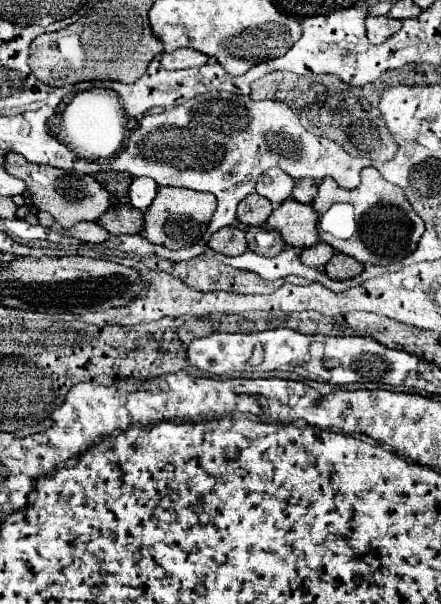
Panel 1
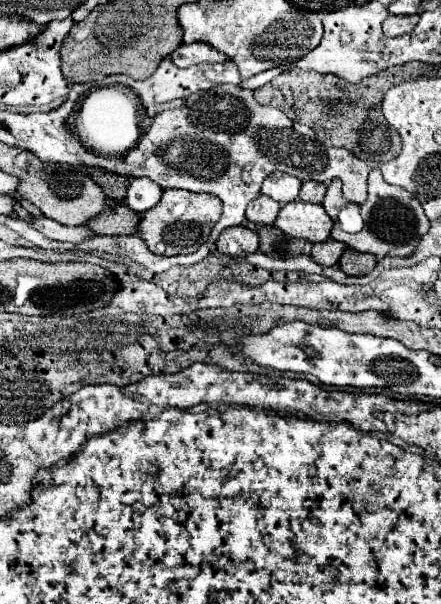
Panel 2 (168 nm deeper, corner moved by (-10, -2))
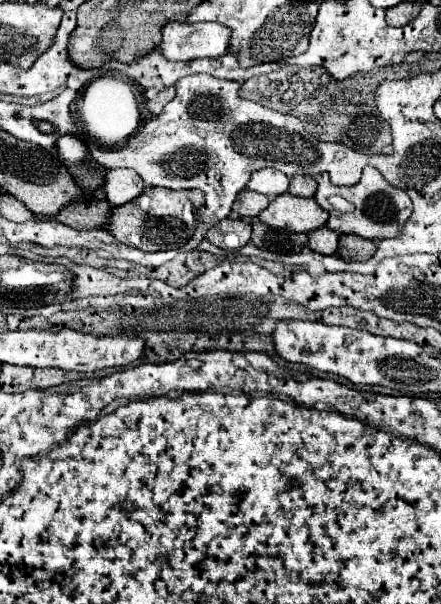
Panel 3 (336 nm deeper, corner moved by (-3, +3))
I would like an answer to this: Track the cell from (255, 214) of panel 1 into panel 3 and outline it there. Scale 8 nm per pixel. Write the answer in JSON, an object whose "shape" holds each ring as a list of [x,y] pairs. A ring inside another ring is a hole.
{"shape":[[[243,189],[233,203],[233,213],[239,217],[257,217],[267,205],[269,205],[269,199],[265,195]]]}

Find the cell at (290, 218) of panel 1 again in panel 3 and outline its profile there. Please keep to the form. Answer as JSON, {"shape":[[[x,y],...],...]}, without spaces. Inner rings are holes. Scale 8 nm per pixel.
{"shape":[[[283,193],[269,203],[265,211],[259,213],[259,221],[287,229],[293,233],[311,233],[327,223],[329,213],[325,213],[315,199],[295,197],[291,193]]]}

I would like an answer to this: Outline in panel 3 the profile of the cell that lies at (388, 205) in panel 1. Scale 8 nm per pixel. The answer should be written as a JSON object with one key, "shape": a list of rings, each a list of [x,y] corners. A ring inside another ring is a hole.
{"shape":[[[365,167],[363,175],[361,175],[361,181],[357,185],[353,185],[353,187],[337,187],[337,185],[333,185],[329,181],[329,175],[323,173],[319,177],[319,189],[315,193],[315,201],[321,207],[331,207],[329,205],[329,197],[331,195],[341,195],[341,197],[345,197],[345,199],[349,199],[349,201],[355,203],[355,213],[351,213],[351,215],[341,215],[339,211],[329,209],[327,227],[331,231],[339,233],[339,235],[353,233],[353,235],[365,237],[369,241],[391,239],[391,237],[397,237],[401,233],[401,229],[405,227],[405,223],[411,219],[411,213],[413,213],[409,195],[403,189],[397,189],[391,183],[387,183],[383,179],[383,175],[375,167]]]}

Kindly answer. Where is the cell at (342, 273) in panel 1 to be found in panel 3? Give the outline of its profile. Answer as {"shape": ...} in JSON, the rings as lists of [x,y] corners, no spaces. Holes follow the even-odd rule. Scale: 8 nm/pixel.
{"shape":[[[341,235],[337,255],[343,261],[367,261],[373,257],[375,249],[377,249],[375,243],[369,239],[355,237],[355,235]]]}

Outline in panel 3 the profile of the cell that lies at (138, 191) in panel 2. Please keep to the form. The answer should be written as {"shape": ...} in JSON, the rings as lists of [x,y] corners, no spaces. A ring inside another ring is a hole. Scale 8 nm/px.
{"shape":[[[109,169],[105,175],[105,193],[115,207],[137,199],[143,189],[143,179],[131,169]]]}

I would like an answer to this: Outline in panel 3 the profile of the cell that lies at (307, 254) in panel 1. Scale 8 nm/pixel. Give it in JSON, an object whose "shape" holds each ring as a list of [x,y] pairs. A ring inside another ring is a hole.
{"shape":[[[327,227],[309,233],[309,247],[321,255],[333,255],[337,251],[339,235]]]}

